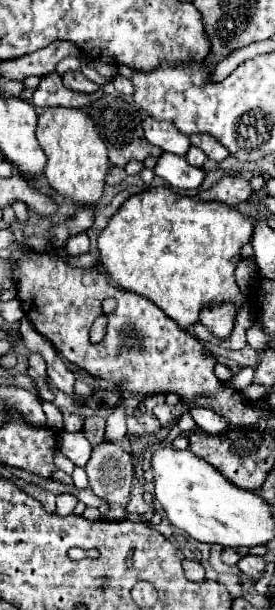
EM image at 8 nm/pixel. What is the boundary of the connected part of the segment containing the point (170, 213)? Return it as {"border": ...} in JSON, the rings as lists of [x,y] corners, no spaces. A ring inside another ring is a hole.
{"border":[[[152,187],[132,195],[110,219],[110,223],[98,235],[98,251],[102,265],[112,281],[126,291],[140,293],[158,305],[170,319],[182,329],[197,322],[197,315],[208,305],[220,305],[224,301],[244,303],[244,293],[236,285],[234,269],[240,259],[240,249],[252,239],[252,219],[236,211],[226,203],[206,203],[196,197],[182,197],[168,187]]]}

